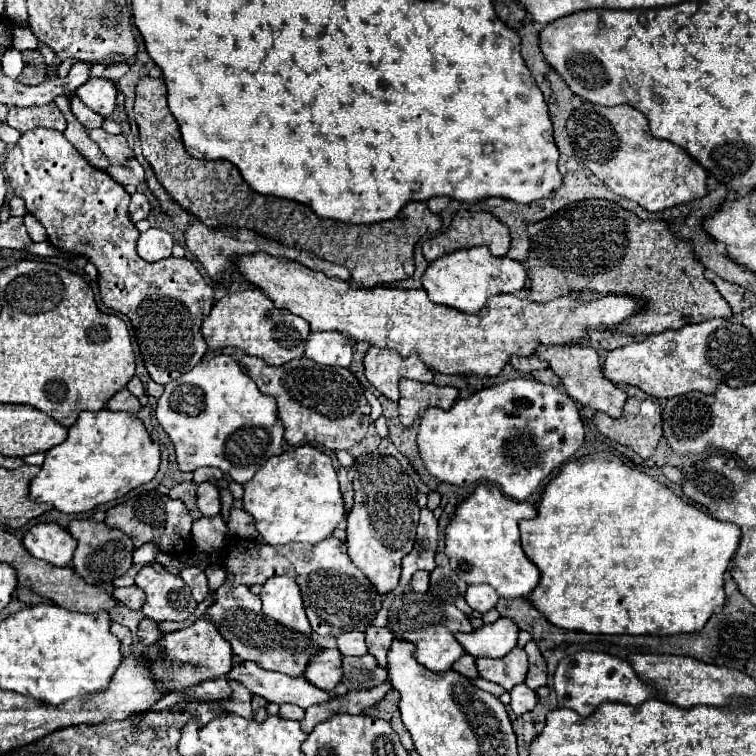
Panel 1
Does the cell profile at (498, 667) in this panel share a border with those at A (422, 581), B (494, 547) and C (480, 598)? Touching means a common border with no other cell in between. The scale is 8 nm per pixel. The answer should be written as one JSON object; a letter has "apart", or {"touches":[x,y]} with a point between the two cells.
{"A":"apart","B":"apart","C":"apart"}

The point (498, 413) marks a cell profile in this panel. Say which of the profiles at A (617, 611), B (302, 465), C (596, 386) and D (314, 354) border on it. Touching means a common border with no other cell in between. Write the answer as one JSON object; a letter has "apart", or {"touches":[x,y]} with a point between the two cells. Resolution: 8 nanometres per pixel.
{"A":{"touches":[566,462]},"B":"apart","C":{"touches":[568,394]},"D":"apart"}

